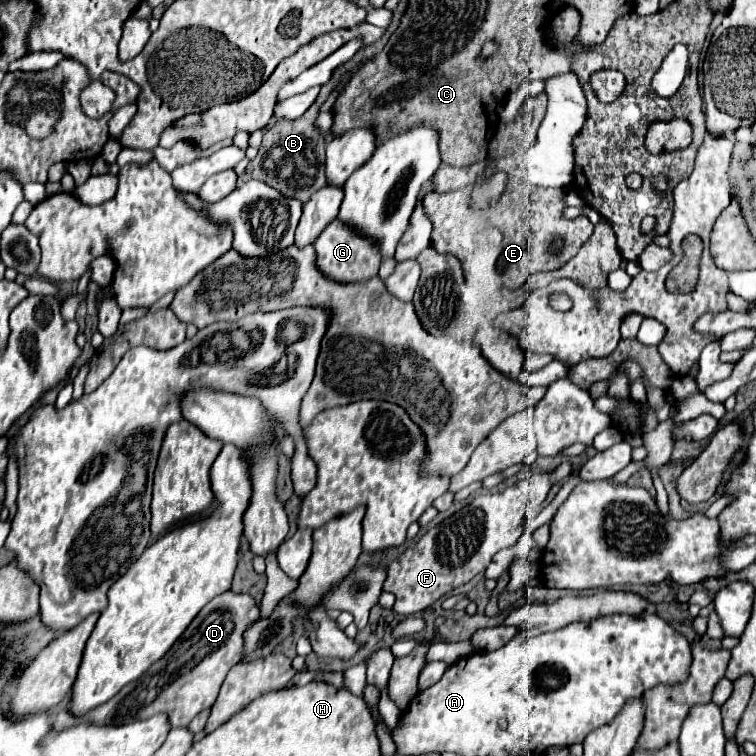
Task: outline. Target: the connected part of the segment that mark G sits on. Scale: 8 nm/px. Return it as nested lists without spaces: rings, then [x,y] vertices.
[[[332,220],[324,232],[318,236],[318,240],[314,242],[314,250],[316,250],[316,264],[322,270],[322,274],[326,274],[332,280],[338,282],[366,282],[374,276],[378,276],[378,268],[380,268],[380,248],[378,244],[368,238],[358,234],[352,226],[340,222],[340,220]]]

